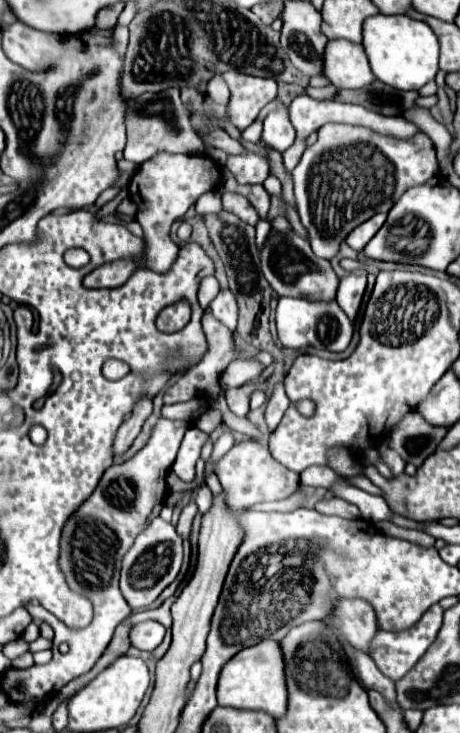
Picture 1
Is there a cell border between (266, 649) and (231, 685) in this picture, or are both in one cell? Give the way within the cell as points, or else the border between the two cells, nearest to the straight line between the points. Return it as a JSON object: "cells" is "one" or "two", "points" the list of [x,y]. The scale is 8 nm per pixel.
{"cells":"one","points":[[255,674]]}

